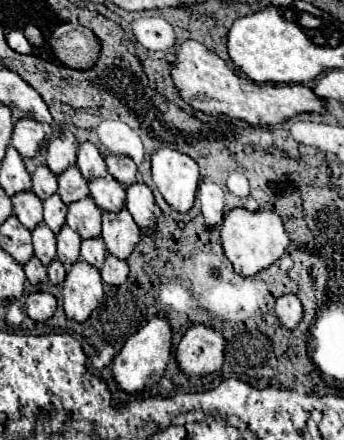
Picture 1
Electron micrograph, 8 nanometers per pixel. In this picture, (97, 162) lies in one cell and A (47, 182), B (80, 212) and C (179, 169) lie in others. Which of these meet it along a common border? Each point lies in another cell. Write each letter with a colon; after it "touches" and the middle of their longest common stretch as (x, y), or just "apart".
A: apart
B: apart
C: apart

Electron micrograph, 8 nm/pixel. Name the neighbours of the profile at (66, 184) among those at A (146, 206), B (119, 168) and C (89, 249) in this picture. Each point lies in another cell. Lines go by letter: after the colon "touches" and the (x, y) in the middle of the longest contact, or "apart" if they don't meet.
A: apart
B: apart
C: apart

